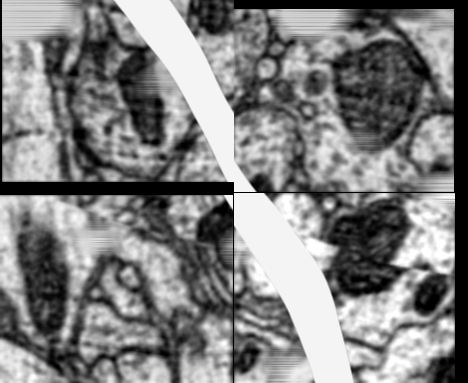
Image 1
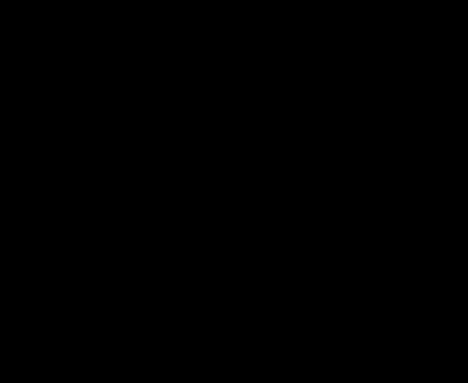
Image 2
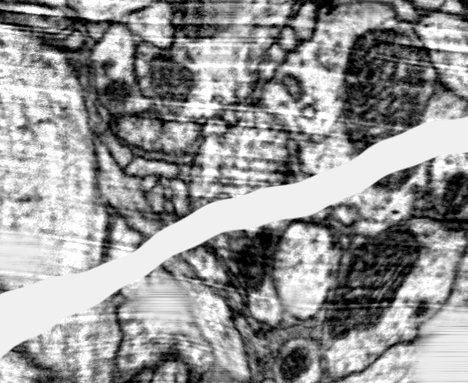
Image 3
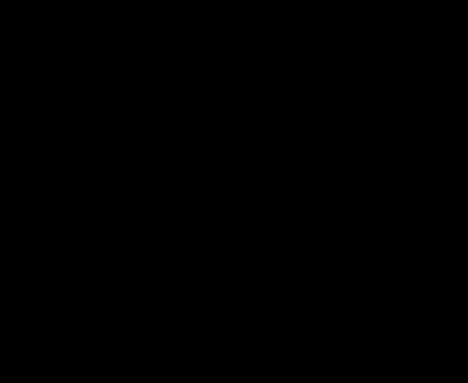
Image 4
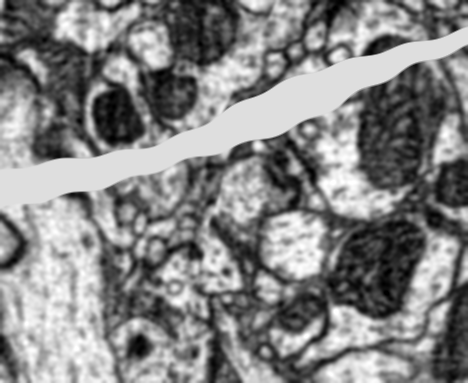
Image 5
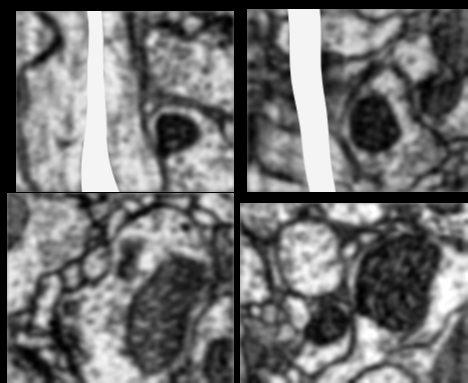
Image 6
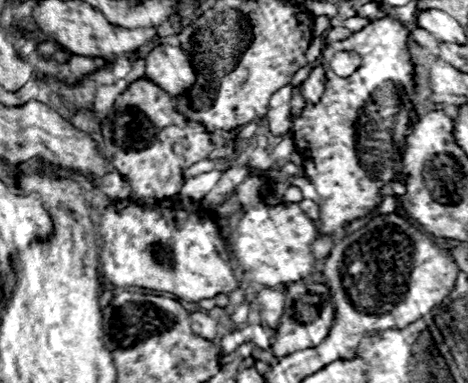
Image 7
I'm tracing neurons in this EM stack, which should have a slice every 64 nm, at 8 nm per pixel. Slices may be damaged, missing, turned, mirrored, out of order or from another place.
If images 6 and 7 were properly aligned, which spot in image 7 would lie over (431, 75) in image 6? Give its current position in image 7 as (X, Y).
(184, 78)

